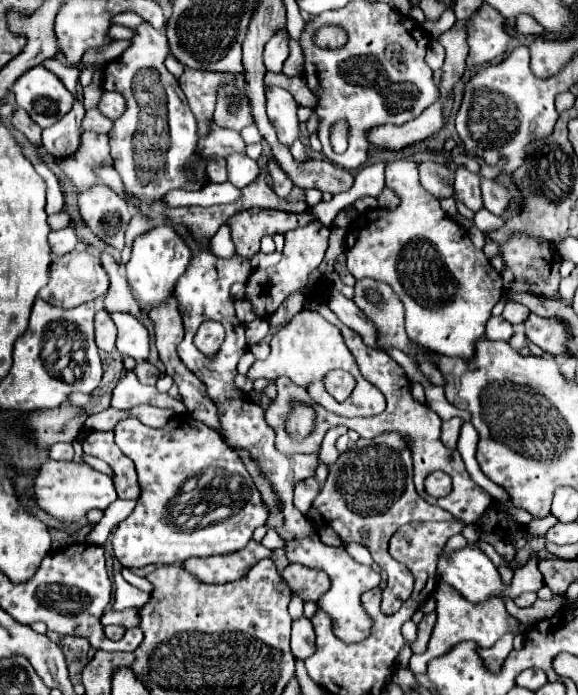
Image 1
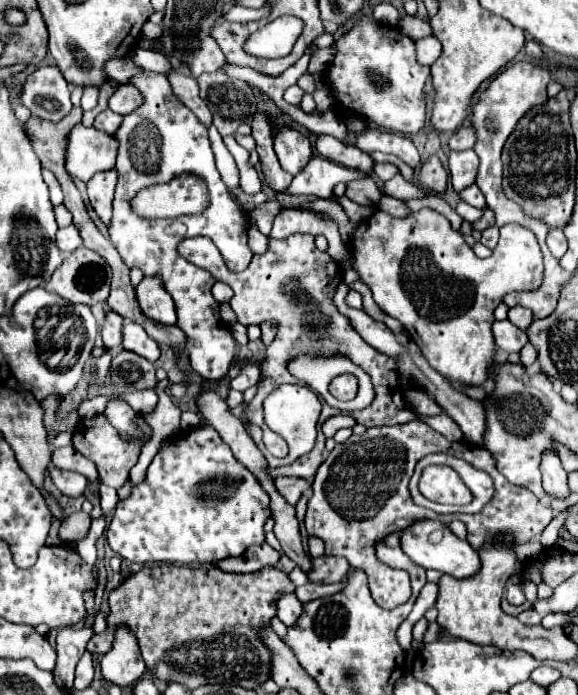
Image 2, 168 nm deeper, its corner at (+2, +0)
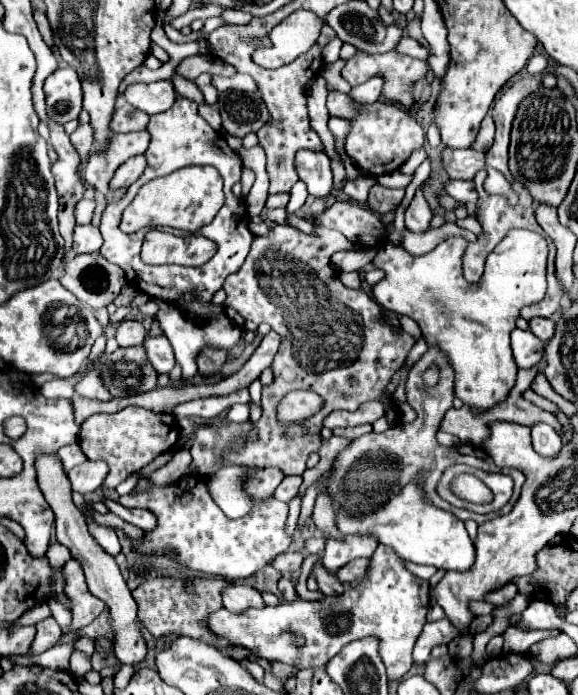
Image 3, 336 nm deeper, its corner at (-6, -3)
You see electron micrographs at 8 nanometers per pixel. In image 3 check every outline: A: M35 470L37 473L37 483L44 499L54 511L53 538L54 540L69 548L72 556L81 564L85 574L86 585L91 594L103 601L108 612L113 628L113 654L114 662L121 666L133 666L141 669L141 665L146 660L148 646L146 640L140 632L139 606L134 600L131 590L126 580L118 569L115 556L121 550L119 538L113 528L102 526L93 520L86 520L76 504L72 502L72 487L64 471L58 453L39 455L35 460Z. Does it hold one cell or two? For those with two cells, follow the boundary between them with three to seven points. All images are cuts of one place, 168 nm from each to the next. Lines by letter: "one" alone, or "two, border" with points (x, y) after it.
A: two, border (87, 520), (86, 524), (89, 533), (113, 557)

